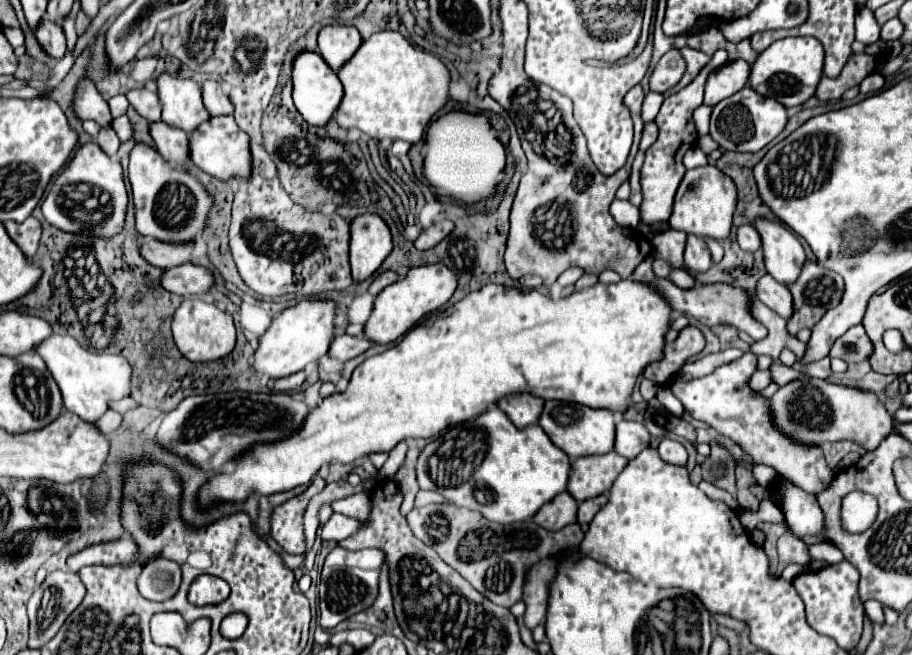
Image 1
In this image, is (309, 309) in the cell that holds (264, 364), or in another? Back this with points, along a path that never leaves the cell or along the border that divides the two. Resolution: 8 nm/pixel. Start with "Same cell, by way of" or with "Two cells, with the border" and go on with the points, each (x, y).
Same cell, by way of (287, 338)

